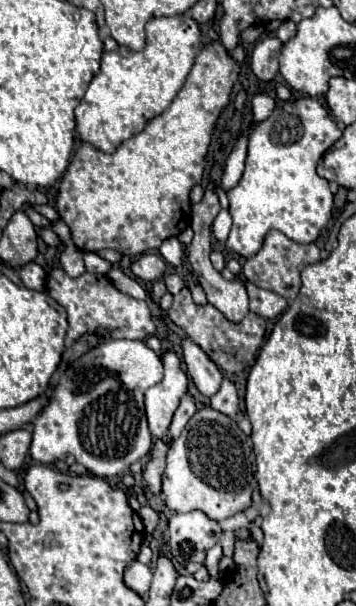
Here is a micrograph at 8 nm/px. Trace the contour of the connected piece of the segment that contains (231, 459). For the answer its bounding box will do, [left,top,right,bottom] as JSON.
[163,408,255,520]

